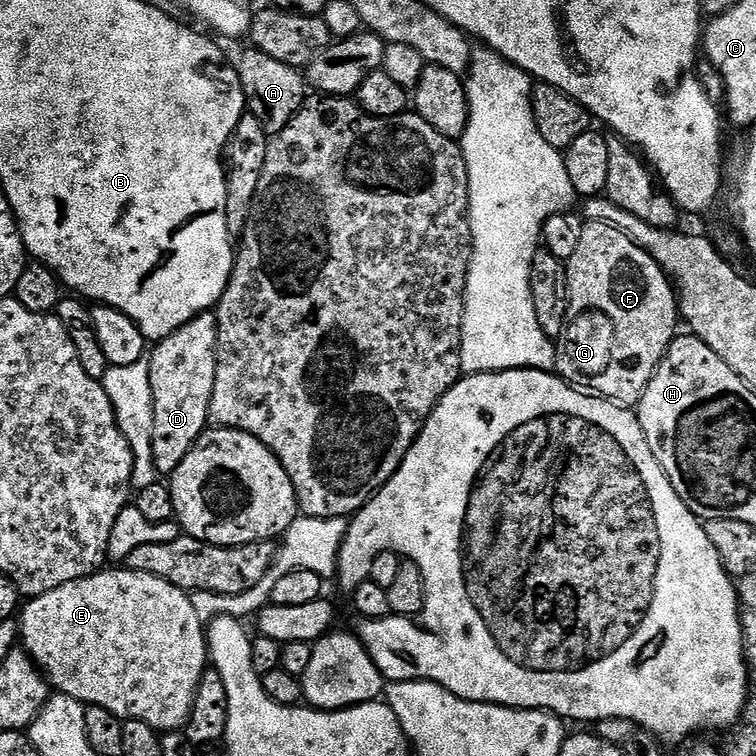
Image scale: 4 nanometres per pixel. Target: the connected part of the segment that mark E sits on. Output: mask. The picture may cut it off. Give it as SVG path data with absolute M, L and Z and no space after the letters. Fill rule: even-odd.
M108 566L101 571L93 572L91 576L86 578L78 578L74 582L66 582L66 586L58 586L58 590L50 590L41 596L31 597L23 605L22 611L18 616L18 623L20 625L20 640L24 651L32 657L37 669L56 692L66 694L85 706L89 704L102 706L106 710L110 710L110 714L120 717L123 721L137 720L138 722L146 722L146 726L156 729L161 734L175 732L187 725L190 718L190 710L194 706L196 691L200 685L200 679L210 664L208 637L206 635L205 621L198 618L191 595L182 591L178 586L166 582L166 578L158 578L149 572L134 572L127 566Z

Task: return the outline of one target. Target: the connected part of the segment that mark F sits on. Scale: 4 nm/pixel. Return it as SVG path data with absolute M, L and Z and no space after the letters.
M585 221L580 228L574 258L566 263L568 292L576 292L576 304L600 304L600 308L604 308L604 312L608 312L608 316L616 320L616 356L612 356L612 368L608 368L608 372L604 372L604 376L596 380L596 394L625 406L639 405L650 378L656 373L656 367L678 335L676 289L649 252L642 250L631 238L608 223Z

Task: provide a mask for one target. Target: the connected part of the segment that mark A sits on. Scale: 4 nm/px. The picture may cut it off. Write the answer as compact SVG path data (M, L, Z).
M249 47L247 51L242 53L240 61L235 61L234 64L242 82L244 102L247 111L252 112L258 122L262 122L269 137L274 137L290 123L294 114L298 114L298 110L303 106L306 99L306 80L301 69L286 66L286 62L278 62L278 58L270 58L270 54L262 54L257 48Z

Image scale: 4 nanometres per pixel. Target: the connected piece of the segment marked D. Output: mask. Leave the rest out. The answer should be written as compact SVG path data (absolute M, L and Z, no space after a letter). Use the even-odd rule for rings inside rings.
M215 311L200 312L186 326L159 341L147 357L150 366L150 394L154 402L154 466L161 477L171 477L194 442L209 427L210 398L218 370L216 347L218 326Z

